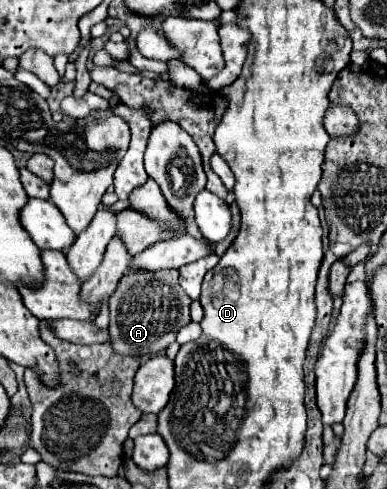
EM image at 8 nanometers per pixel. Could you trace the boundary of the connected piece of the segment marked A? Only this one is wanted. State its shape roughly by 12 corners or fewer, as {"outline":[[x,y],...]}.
{"outline":[[177,269],[133,271],[109,299],[121,355],[167,349],[191,323]]}

